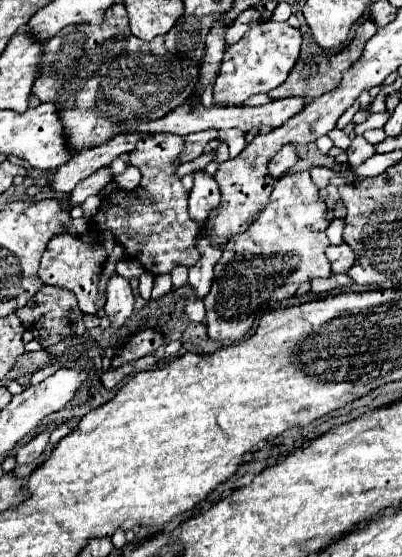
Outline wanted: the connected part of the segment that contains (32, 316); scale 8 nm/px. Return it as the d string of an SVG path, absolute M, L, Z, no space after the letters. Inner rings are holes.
M42 285L34 297L34 301L28 301L28 305L24 309L20 309L16 313L22 321L22 325L32 331L34 339L42 345L54 345L60 339L68 337L68 335L82 335L84 333L84 321L82 321L82 311L78 307L76 295L70 289L62 289L62 287L52 287L52 285Z

